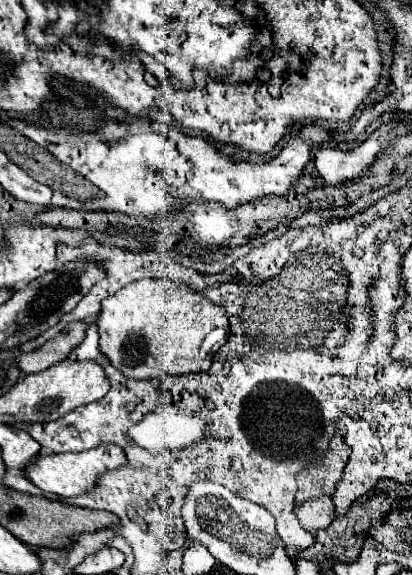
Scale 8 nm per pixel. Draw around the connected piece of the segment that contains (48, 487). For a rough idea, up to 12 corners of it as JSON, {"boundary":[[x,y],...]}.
{"boundary":[[118,445],[36,455],[24,477],[74,497],[126,463]]}

